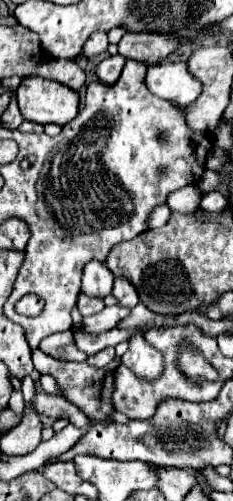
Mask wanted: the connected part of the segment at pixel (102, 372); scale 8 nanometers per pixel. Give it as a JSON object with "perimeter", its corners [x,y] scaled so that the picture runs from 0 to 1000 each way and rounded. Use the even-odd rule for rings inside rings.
{"perimeter":[[[167,695],[137,701],[137,723],[150,727],[150,739],[176,747],[219,747],[253,774],[279,782],[270,790],[296,794],[313,806],[330,806],[391,838],[399,846],[416,842],[451,842],[468,838],[468,826],[485,822],[485,806],[468,798],[476,782],[485,782],[485,758],[494,758],[494,735],[502,735],[502,719],[485,719],[476,727],[459,727],[451,735],[399,735],[365,723],[279,723],[279,719],[236,719],[219,711],[193,711],[193,703],[176,703]]]}

